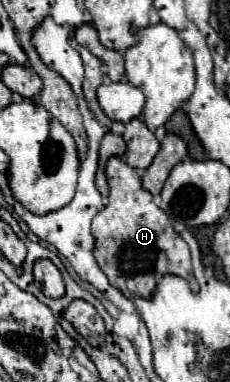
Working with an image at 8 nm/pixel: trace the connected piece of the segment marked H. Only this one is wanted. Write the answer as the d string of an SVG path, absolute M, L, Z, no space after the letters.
M112 157L106 165L106 177L110 185L108 205L92 219L92 235L96 239L94 257L124 297L150 299L166 275L178 275L190 283L192 293L198 293L194 281L190 281L192 265L186 241L172 229L172 221L160 211L158 201L142 189L142 181L136 169L128 167L120 157Z

